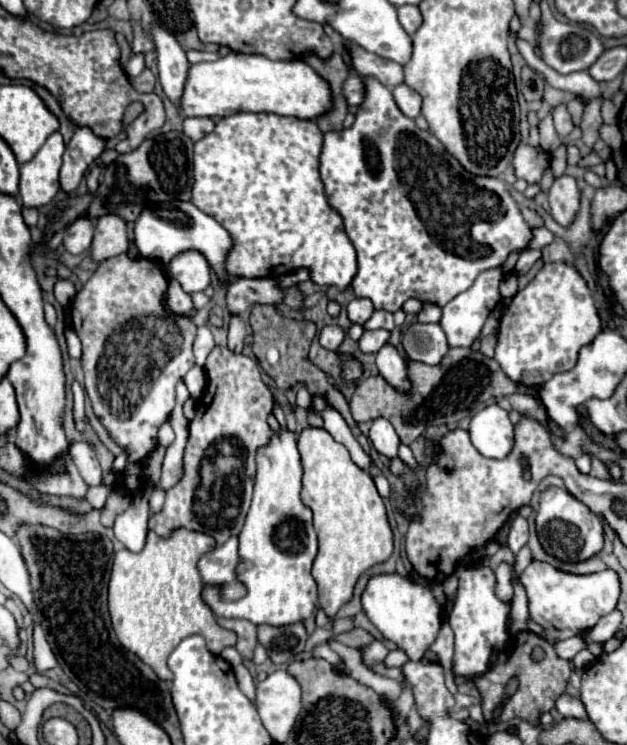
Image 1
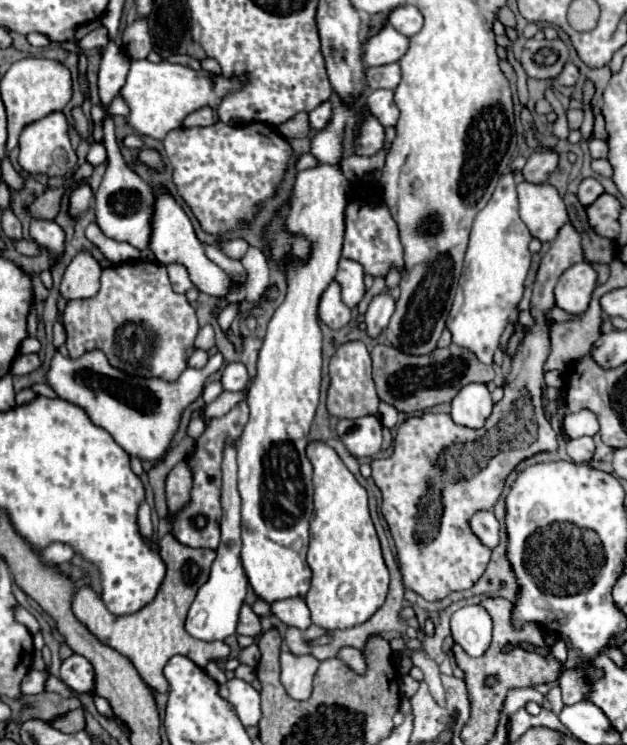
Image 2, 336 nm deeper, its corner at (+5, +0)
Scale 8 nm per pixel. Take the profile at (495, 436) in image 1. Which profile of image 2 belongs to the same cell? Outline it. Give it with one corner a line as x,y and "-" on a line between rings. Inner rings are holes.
482,383
466,385
452,401
452,419
468,429
482,429
492,413
492,395

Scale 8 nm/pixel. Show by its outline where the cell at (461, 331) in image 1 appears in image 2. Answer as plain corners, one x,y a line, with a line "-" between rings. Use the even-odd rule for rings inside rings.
502,175
492,199
474,219
464,271
458,280
461,285
454,295
452,311
446,321
452,341
470,349
486,365
492,365
492,355
500,347
502,331
506,329
510,315
516,311
516,305
522,299
524,279
532,261
528,251
530,241
532,235
518,217
516,183
512,175

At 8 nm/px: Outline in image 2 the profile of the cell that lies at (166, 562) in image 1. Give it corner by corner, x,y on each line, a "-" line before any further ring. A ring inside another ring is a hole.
170,533
164,535
158,541
158,555
162,557
164,565
166,565
166,577
154,597
154,601
150,605
144,605
138,613
130,613
126,617
118,617
112,615
102,597
90,587
90,585
82,585
80,591
74,597
72,609
74,615
108,647
116,649
120,655
128,657
132,661
132,665
136,667
136,671
140,673
140,677
144,679
144,683
148,687
152,687
154,691
162,693
168,689
168,683
162,675
162,669
166,665
166,661
172,655
186,655
190,657
198,667
206,667
206,663
210,659
226,659
230,655
230,647
224,641
200,641
194,639
192,635
186,633
184,629
184,619
190,607
190,601
194,599
196,591
200,585
204,585
204,581
208,579
210,573
210,565
216,557
216,553
212,549
192,549
186,547
182,543
178,543

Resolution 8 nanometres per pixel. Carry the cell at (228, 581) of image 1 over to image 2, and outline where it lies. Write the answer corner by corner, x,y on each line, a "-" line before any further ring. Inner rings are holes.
226,445
224,449
224,463
222,463
222,539
216,549
216,559
210,569
208,581
198,589
190,611
186,619
186,631
202,641
224,641
226,637
234,635
236,631
236,621
240,607
244,603
246,591
248,591
248,581
242,569
240,561
240,549
242,549
242,539
240,539
240,495
236,489
236,447

